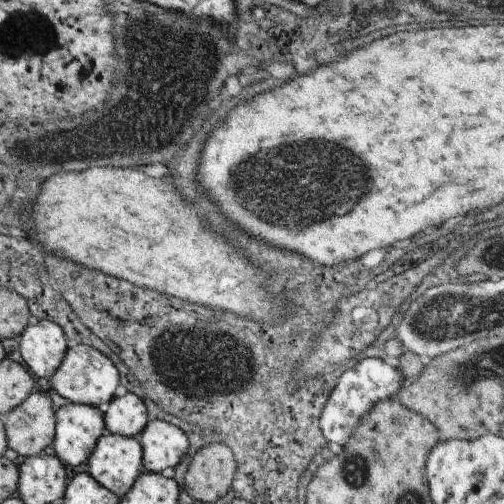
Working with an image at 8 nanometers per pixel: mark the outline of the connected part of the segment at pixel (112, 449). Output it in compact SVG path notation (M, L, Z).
M103 434L88 459L88 474L121 499L143 468L143 450L137 437Z

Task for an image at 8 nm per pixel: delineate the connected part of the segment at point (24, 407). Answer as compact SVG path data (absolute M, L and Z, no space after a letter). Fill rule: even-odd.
M36 390L4 417L9 448L19 456L41 454L53 444L56 432L55 412L47 393Z

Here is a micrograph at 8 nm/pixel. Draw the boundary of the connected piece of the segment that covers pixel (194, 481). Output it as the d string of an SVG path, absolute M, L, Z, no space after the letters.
M224 444L203 446L185 474L185 489L198 502L216 502L232 487L236 469L234 454Z

